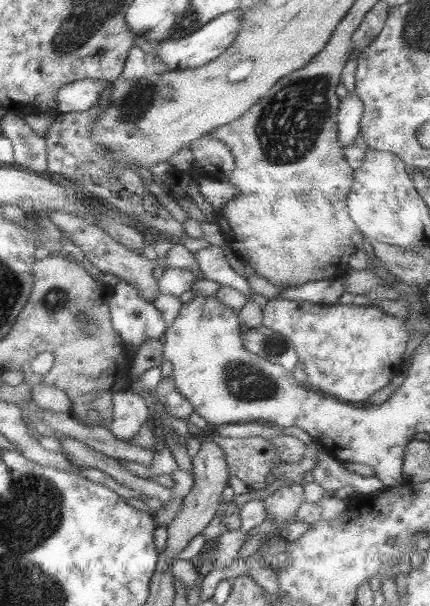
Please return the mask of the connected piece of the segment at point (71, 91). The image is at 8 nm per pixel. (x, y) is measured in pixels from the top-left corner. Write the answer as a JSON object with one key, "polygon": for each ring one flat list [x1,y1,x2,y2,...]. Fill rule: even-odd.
{"polygon":[[89,79,62,85,56,92,55,108,59,113,96,111,98,95,104,87,112,89,110,82]]}

